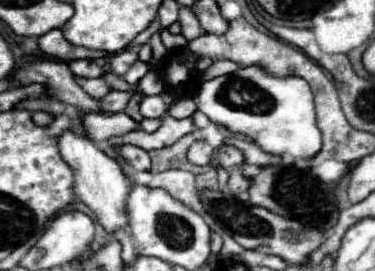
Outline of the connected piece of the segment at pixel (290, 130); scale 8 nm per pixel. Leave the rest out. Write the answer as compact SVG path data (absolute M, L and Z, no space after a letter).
M245 66L227 76L201 82L193 96L213 124L225 126L255 140L269 154L313 158L321 150L321 132L315 124L313 92L299 76L273 76L261 66Z

